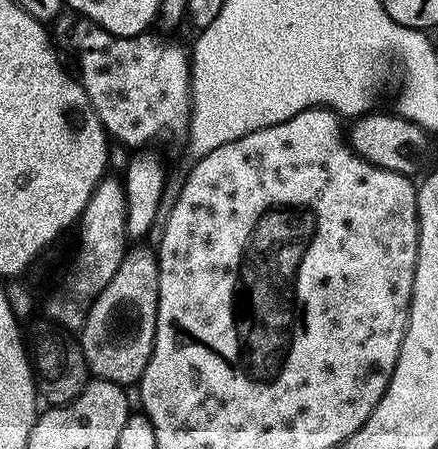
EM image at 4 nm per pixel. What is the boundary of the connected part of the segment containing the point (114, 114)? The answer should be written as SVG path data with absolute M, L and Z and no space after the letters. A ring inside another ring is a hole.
M67 16L58 19L52 27L55 44L61 52L68 51L78 61L78 78L87 93L92 108L98 113L104 130L117 144L128 149L144 149L163 135L183 132L190 118L192 84L190 82L190 55L176 43L163 43L151 39L151 34L118 36L100 27L84 16Z

